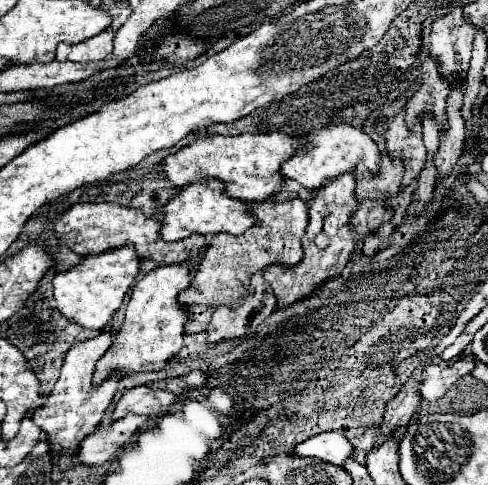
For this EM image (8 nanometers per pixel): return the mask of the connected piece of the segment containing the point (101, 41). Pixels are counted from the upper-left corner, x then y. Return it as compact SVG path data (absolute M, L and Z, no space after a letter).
M105 30L89 40L79 44L59 44L57 46L57 60L71 60L71 62L97 62L103 60L113 50L113 32Z

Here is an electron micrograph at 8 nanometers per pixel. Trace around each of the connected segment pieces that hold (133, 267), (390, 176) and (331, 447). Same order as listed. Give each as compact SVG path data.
M127 244L123 248L109 250L105 254L87 256L73 270L55 274L53 294L55 294L55 300L57 300L59 312L65 318L75 320L83 328L101 330L103 326L107 326L111 322L111 318L119 310L127 290L133 286L133 280L139 274L139 262L141 262L141 258L137 256L135 248Z
M383 158L383 160L381 160L381 172L379 172L379 176L373 176L373 174L359 162L354 174L355 182L357 182L357 186L355 186L355 198L357 198L359 202L365 200L365 198L379 198L379 196L387 200L387 198L393 198L393 196L401 190L401 180L399 180L399 178L401 178L401 164L397 164L397 160Z
M331 430L331 432L317 434L301 444L297 444L295 454L301 458L309 456L309 458L319 458L319 460L335 464L335 466L343 466L353 456L353 450L355 448L341 432Z

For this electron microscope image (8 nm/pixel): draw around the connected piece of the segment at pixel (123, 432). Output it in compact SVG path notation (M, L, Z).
M127 414L121 420L115 420L111 426L101 428L87 436L81 444L81 450L77 454L77 460L87 466L101 466L109 460L115 458L115 452L131 442L133 434L139 432L149 416L137 416L137 414Z

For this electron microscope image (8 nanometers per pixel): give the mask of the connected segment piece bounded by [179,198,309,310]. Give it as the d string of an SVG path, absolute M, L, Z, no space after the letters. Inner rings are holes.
M295 198L289 202L251 202L251 212L259 220L253 228L249 228L241 236L231 234L215 234L207 246L205 258L199 264L199 272L195 274L191 286L179 294L179 304L191 306L191 304L205 304L205 306L231 306L233 310L239 308L249 294L249 282L255 272L265 270L271 264L281 266L297 266L303 260L303 248L301 248L301 236L305 234L307 220L309 220L309 206Z

